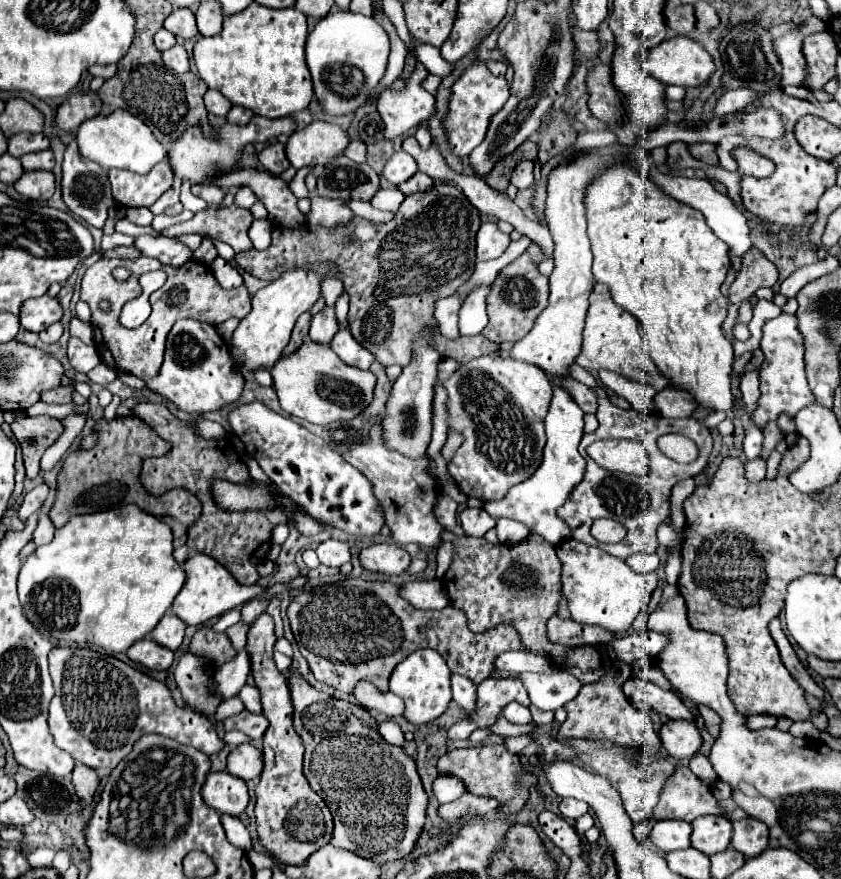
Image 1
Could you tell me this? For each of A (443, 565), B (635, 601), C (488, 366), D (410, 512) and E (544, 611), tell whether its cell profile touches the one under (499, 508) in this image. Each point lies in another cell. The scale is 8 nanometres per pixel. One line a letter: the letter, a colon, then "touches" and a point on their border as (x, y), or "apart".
A: apart
B: touches (563, 541)
C: touches (542, 452)
D: apart
E: touches (543, 539)

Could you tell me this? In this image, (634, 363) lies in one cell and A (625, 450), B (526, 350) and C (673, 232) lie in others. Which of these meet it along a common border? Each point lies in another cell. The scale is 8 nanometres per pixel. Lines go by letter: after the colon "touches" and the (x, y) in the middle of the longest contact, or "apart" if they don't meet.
A: apart
B: touches (583, 326)
C: touches (622, 307)

